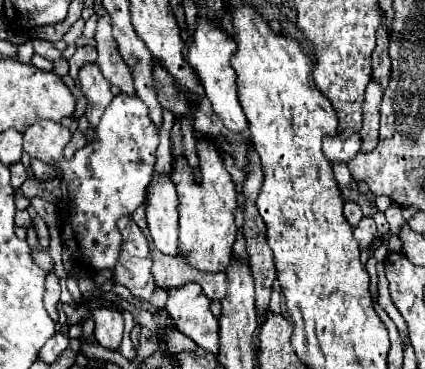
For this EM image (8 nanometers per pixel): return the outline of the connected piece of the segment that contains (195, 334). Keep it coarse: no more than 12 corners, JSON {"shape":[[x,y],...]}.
{"shape":[[196,283],[170,289],[180,333],[218,353],[218,318]]}

